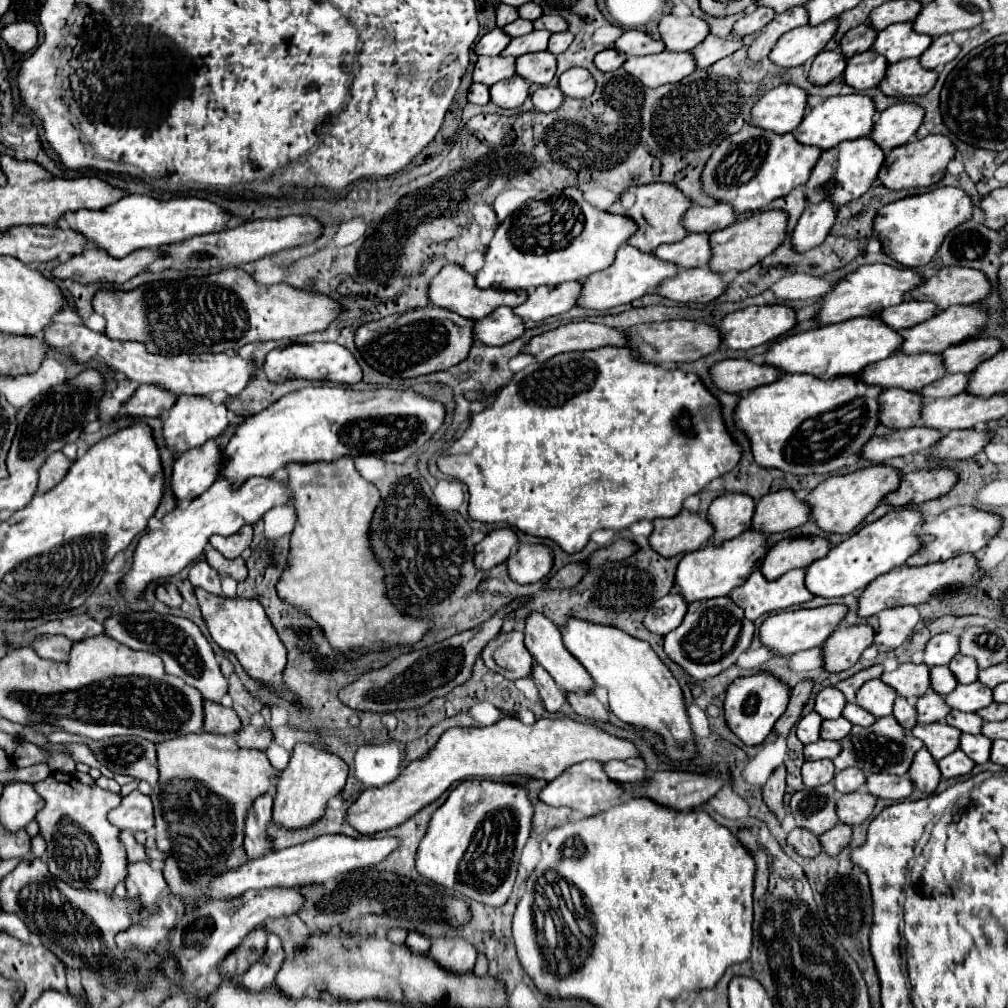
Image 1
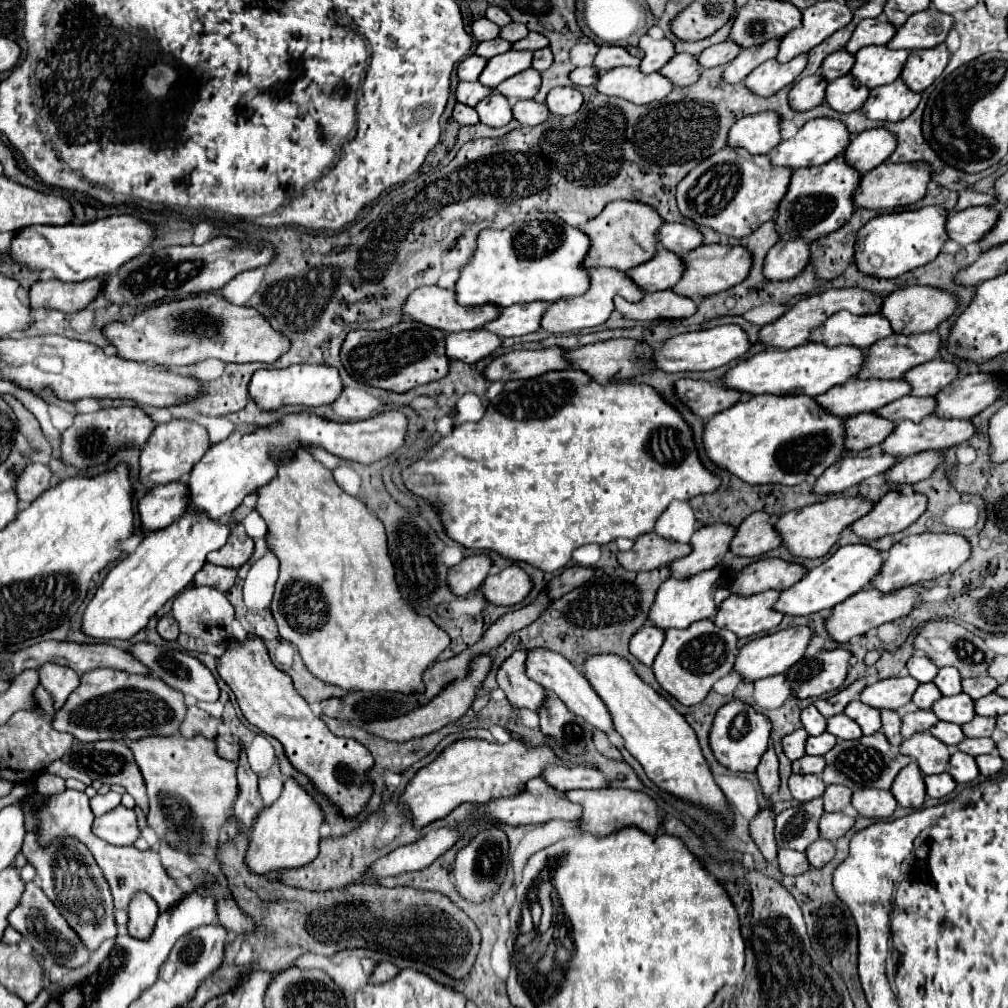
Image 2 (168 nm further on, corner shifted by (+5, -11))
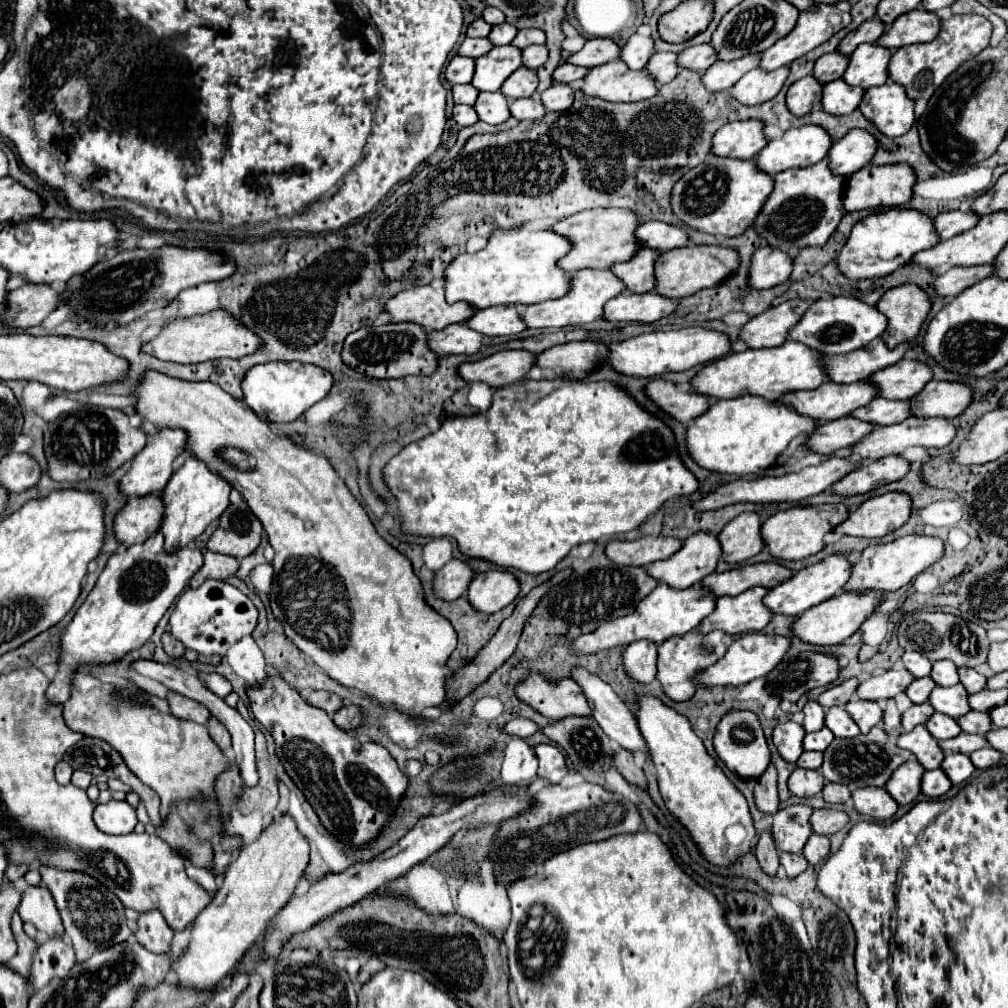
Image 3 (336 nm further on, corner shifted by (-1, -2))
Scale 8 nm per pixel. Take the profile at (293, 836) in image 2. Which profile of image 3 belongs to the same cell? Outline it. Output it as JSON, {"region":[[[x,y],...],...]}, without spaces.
{"region":[[[283,816],[277,824],[265,828],[259,840],[241,850],[211,904],[193,922],[187,948],[171,964],[171,978],[177,980],[181,988],[199,992],[219,986],[235,970],[245,952],[263,938],[273,916],[289,902],[307,864],[309,844],[291,816]]]}

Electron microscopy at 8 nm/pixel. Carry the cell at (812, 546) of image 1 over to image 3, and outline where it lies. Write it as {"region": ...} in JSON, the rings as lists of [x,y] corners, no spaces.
{"region":[[[763,562],[755,566],[739,566],[727,572],[713,572],[709,574],[701,586],[709,592],[715,594],[715,598],[721,596],[735,596],[741,594],[753,586],[763,586],[763,588],[775,588],[783,580],[789,580],[791,572],[775,562]]]}

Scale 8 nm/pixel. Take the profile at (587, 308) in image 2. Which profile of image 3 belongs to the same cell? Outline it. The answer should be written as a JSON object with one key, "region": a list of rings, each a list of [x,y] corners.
{"region":[[[581,270],[571,276],[569,292],[563,298],[523,306],[523,308],[519,308],[519,316],[521,316],[521,320],[525,320],[527,328],[565,328],[565,326],[575,326],[575,324],[589,324],[589,322],[601,318],[605,302],[611,300],[613,296],[619,296],[621,292],[625,292],[625,286],[613,272]]]}

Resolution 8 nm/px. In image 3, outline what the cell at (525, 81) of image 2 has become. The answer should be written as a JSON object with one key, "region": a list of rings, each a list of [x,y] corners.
{"region":[[[517,68],[501,86],[505,98],[529,98],[537,88],[537,74],[529,68]]]}

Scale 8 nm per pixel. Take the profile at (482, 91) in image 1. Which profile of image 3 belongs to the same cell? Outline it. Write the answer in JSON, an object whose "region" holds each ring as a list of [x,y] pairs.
{"region":[[[457,104],[457,106],[453,108],[453,120],[455,120],[459,126],[473,126],[479,118],[477,118],[473,106]]]}

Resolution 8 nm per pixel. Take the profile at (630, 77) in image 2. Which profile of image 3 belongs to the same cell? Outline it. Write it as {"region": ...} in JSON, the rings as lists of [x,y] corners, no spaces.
{"region":[[[621,60],[607,62],[603,66],[591,68],[579,90],[585,96],[609,100],[609,102],[637,102],[647,100],[657,94],[657,84],[643,70],[633,72],[625,68]]]}

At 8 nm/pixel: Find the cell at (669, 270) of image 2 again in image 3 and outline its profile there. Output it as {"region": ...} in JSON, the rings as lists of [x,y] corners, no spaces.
{"region":[[[641,248],[641,252],[637,252],[637,256],[633,256],[633,260],[621,262],[621,264],[613,264],[611,272],[617,274],[617,278],[625,284],[625,288],[633,294],[645,294],[651,292],[655,288],[655,260],[657,260],[657,252],[649,250],[649,248]]]}

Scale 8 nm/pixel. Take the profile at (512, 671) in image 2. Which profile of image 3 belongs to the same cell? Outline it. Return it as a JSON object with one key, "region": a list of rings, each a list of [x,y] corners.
{"region":[[[531,674],[525,682],[521,682],[521,686],[517,686],[517,696],[555,722],[567,716],[593,716],[585,694],[573,680],[561,680],[559,684],[553,684],[541,674]]]}

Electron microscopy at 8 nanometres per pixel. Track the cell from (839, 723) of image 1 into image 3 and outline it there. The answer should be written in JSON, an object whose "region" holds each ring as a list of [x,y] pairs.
{"region":[[[821,728],[813,734],[805,734],[803,738],[803,750],[817,750],[823,752],[831,742],[833,742],[833,732],[829,732],[829,728]]]}

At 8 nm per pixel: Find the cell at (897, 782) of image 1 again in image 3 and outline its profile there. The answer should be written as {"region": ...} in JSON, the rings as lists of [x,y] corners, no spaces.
{"region":[[[867,786],[867,788],[857,788],[853,792],[853,802],[855,802],[855,810],[859,814],[871,816],[875,820],[887,820],[897,812],[897,802],[885,792],[885,788],[875,788],[875,786]]]}

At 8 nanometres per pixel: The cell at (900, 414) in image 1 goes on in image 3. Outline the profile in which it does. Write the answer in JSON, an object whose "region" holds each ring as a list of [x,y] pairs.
{"region":[[[845,416],[829,424],[817,424],[815,432],[805,440],[805,448],[815,454],[833,454],[837,448],[849,448],[873,430],[871,424]]]}

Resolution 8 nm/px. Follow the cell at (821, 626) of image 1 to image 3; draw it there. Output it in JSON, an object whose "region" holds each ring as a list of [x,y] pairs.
{"region":[[[743,634],[741,638],[733,640],[729,650],[721,660],[717,660],[713,666],[701,670],[695,674],[695,682],[705,688],[725,688],[725,686],[741,686],[755,678],[761,678],[769,674],[785,656],[789,650],[789,640],[783,636],[765,636],[765,634]]]}

